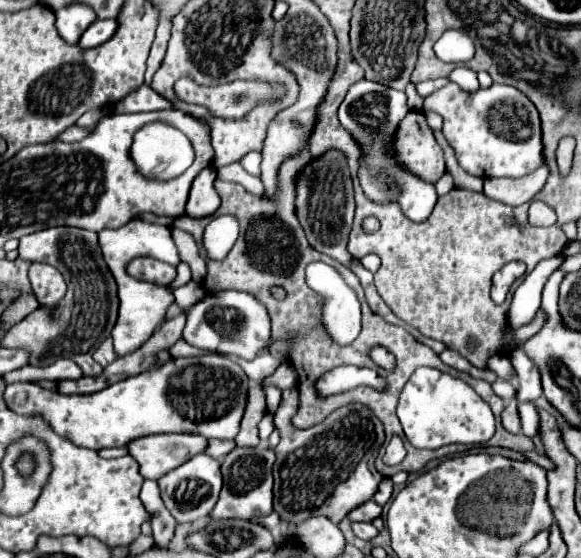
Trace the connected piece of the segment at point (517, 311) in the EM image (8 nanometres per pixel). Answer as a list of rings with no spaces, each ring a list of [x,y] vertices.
[[[551,257],[551,259],[543,259],[541,263],[537,263],[537,267],[525,277],[525,281],[517,287],[515,295],[513,295],[513,303],[511,303],[511,311],[509,311],[509,323],[513,327],[521,327],[527,325],[539,305],[541,305],[541,291],[547,283],[547,279],[551,277],[551,273],[555,269],[559,269],[559,265],[563,263],[563,257]]]

